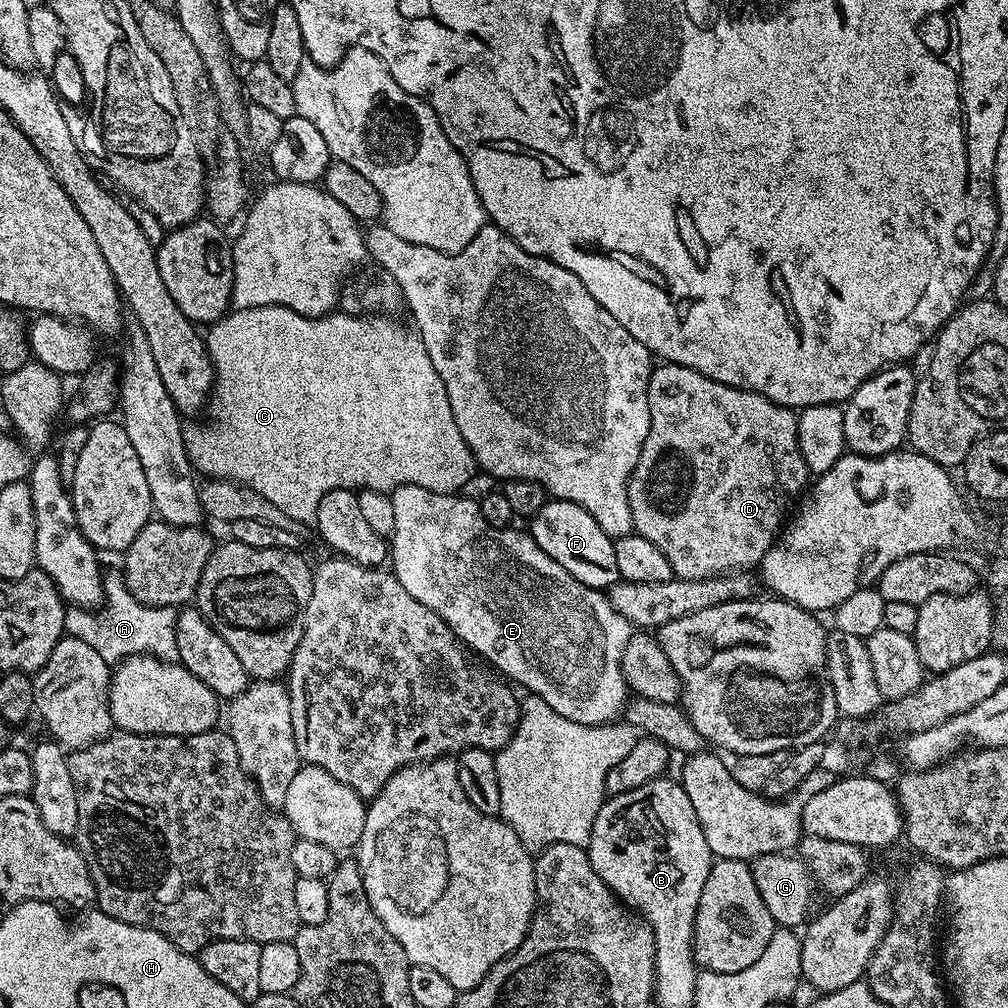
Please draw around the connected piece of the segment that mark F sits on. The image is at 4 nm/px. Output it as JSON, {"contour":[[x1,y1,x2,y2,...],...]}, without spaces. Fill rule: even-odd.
{"contour":[[549,499,548,503,542,506,542,510,538,510,538,514,531,517,530,524,532,524,530,534,534,538,534,542,538,542,538,546,542,546,542,550,546,550,546,554,550,554,550,558,554,558,554,562,558,562,558,566,562,566,562,570,574,574,574,578,578,578,578,582,591,588,608,590,620,580,618,561,614,559,616,545,613,537,608,536,606,530,602,530,602,526,598,526,598,522,594,522,592,515,586,510,582,510,582,506,565,500]]}

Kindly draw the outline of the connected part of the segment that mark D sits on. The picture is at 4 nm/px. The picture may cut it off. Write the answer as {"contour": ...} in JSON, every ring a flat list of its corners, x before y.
{"contour":[[667,362,653,367,652,377,648,383,648,401,650,402,650,434,646,434,646,442,642,446,632,477,628,480,628,501,635,535,646,538,646,542,654,542,654,546,658,546,658,550,666,554,666,562,670,562,673,577,680,577,683,580,705,580,711,576,723,576,726,572,748,570,759,565,776,543,777,535,794,501,805,491,810,480,809,470,806,462,803,461,802,451,799,450,797,413,786,406,770,402,770,398,757,392,714,382,706,378,706,374,698,374,698,370,690,370,686,366]]}

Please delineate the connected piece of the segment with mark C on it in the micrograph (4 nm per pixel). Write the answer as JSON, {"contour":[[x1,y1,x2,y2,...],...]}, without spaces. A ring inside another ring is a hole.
{"contour":[[273,304,257,308,238,308,221,316,206,332,208,356,212,359,214,373,214,391,210,397,212,420,205,424,188,424,183,429,185,449,193,469,204,478,237,480,239,484,258,490,258,494,262,494,262,498,270,498,270,502,274,502,274,506,278,506,282,514,290,514,290,518,305,526,315,521,318,502,322,502,322,498,330,494,330,490,339,488,368,489,391,494,404,484,413,484,447,496,462,493,466,482,478,471,477,462,458,430,458,422,454,422,454,410,450,410,446,386,438,370,434,370,434,362,430,362,430,354,426,354,426,346,419,331,405,324,399,324,396,318,388,314,351,316,343,310,333,310,326,316,303,316,294,310]]}

